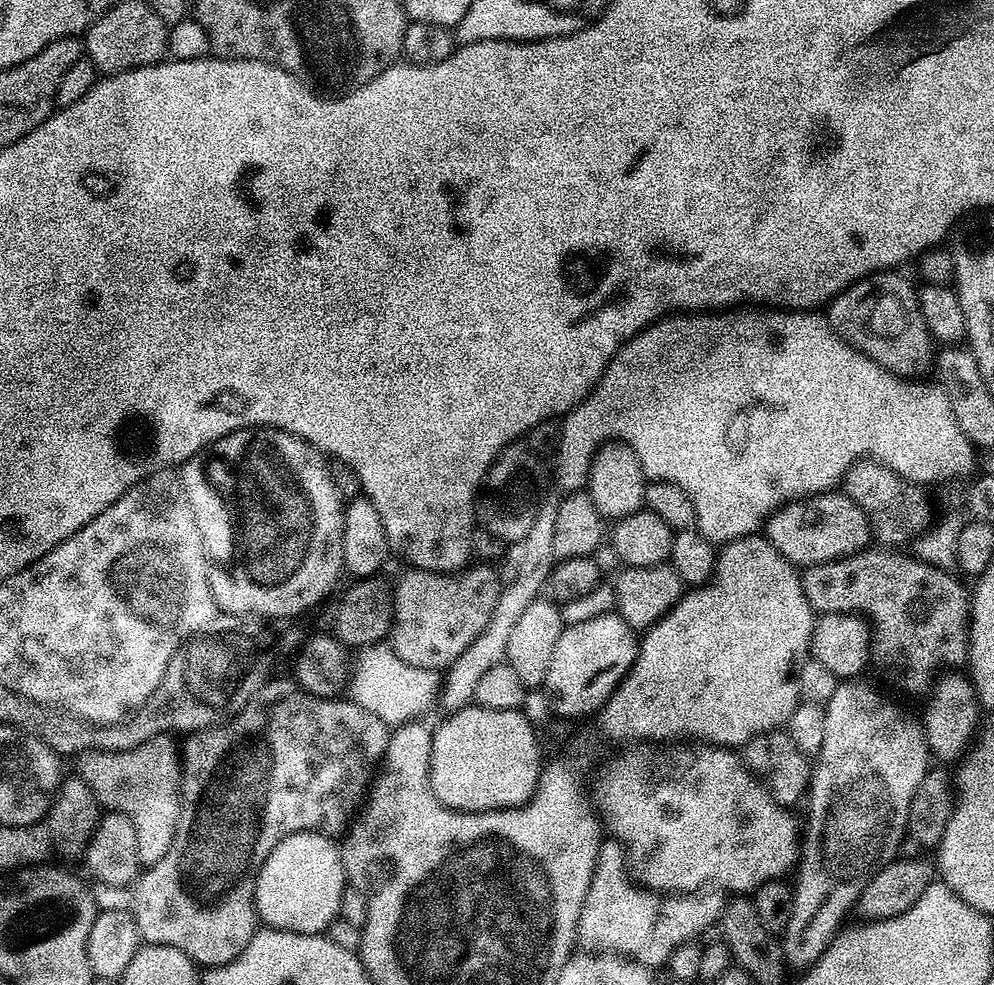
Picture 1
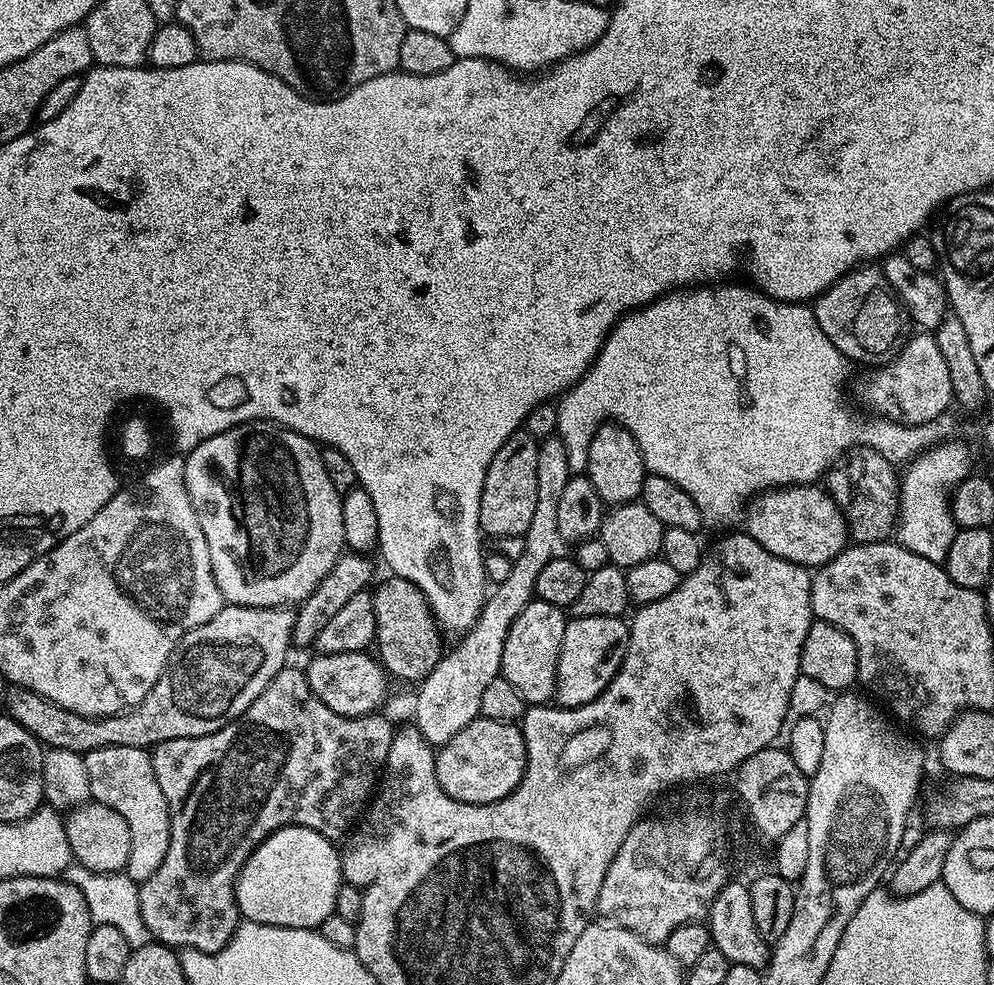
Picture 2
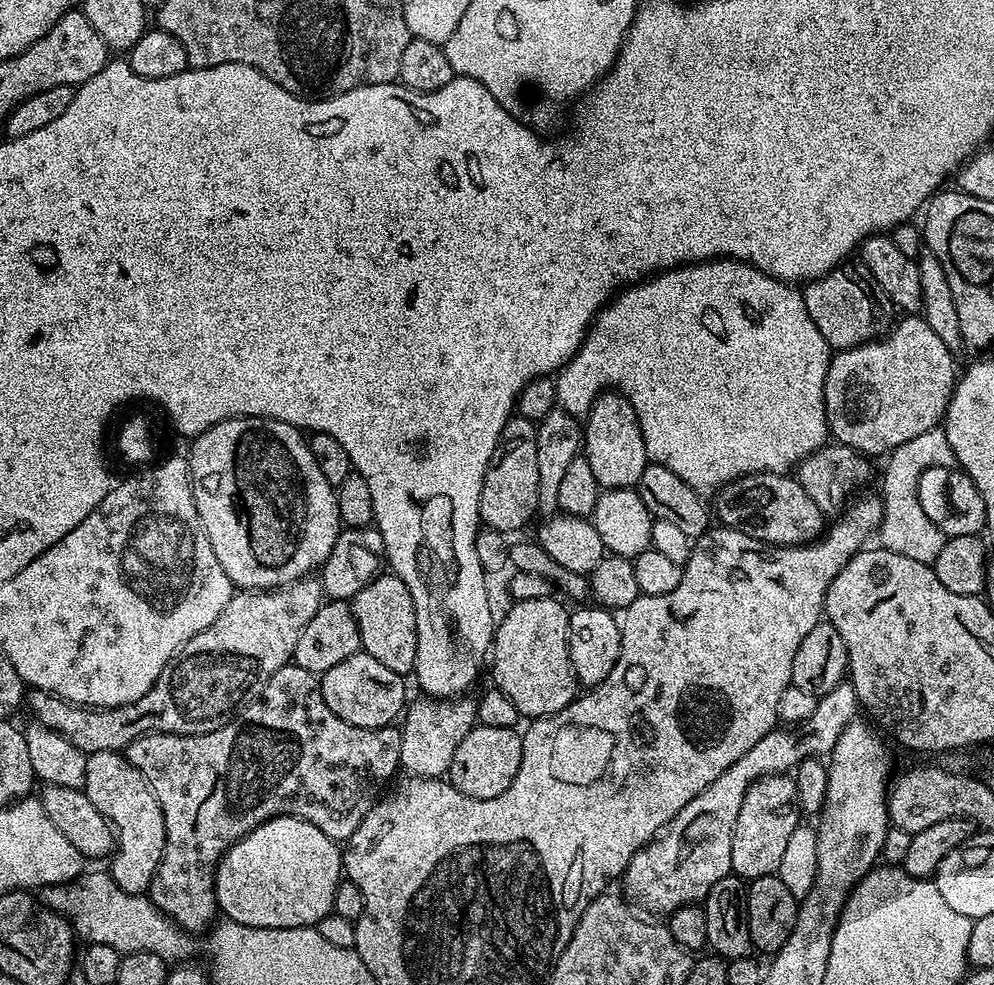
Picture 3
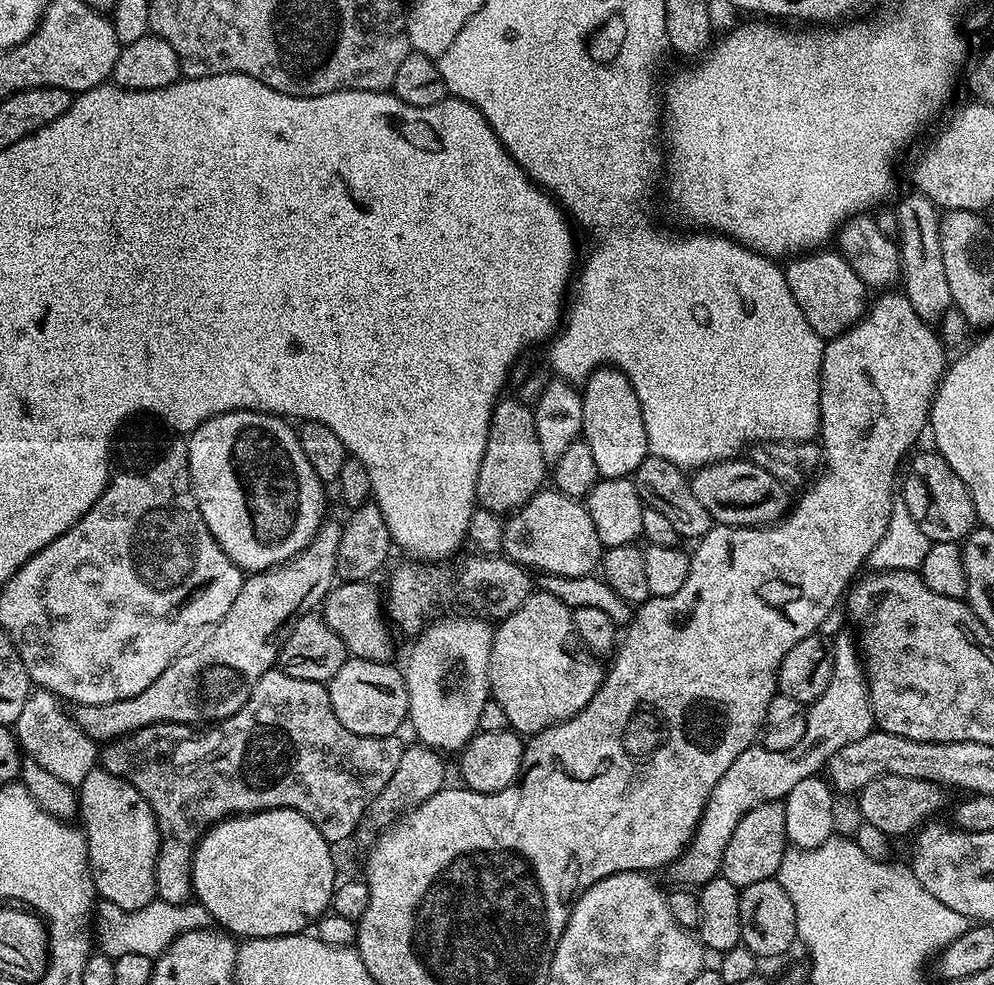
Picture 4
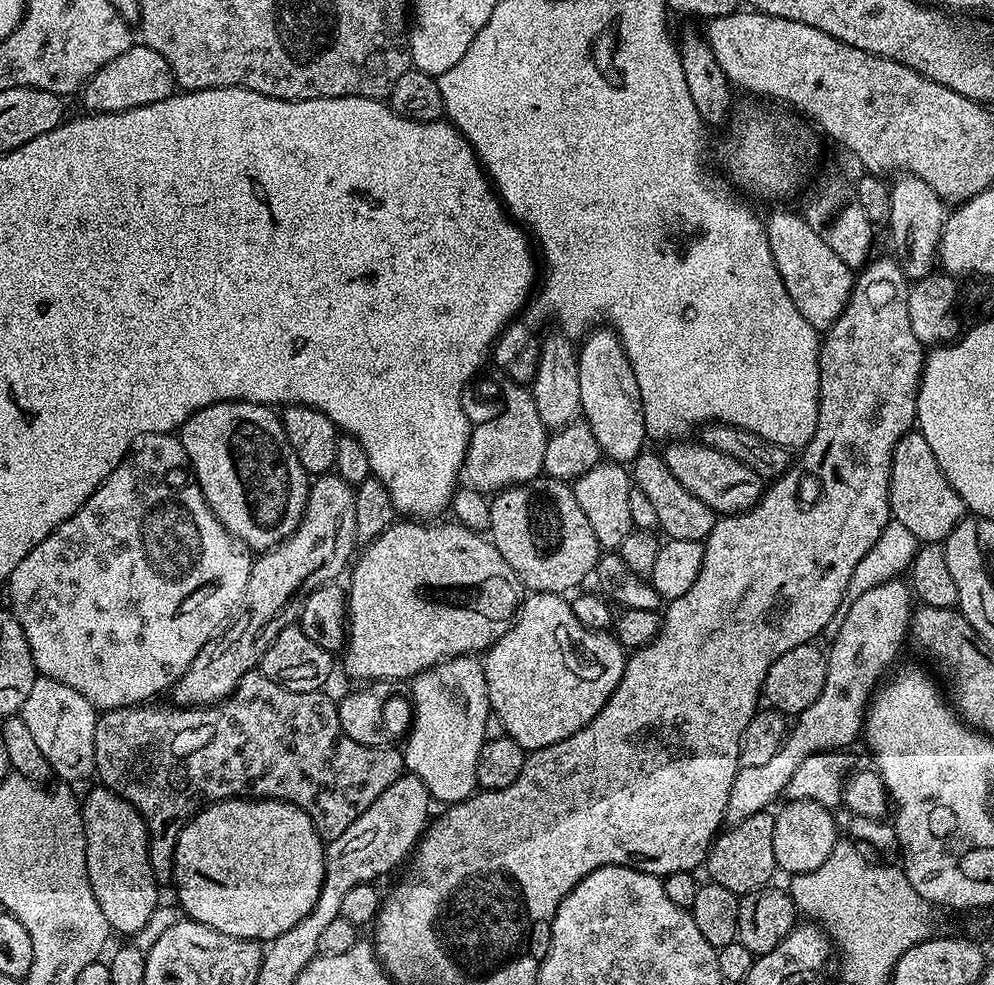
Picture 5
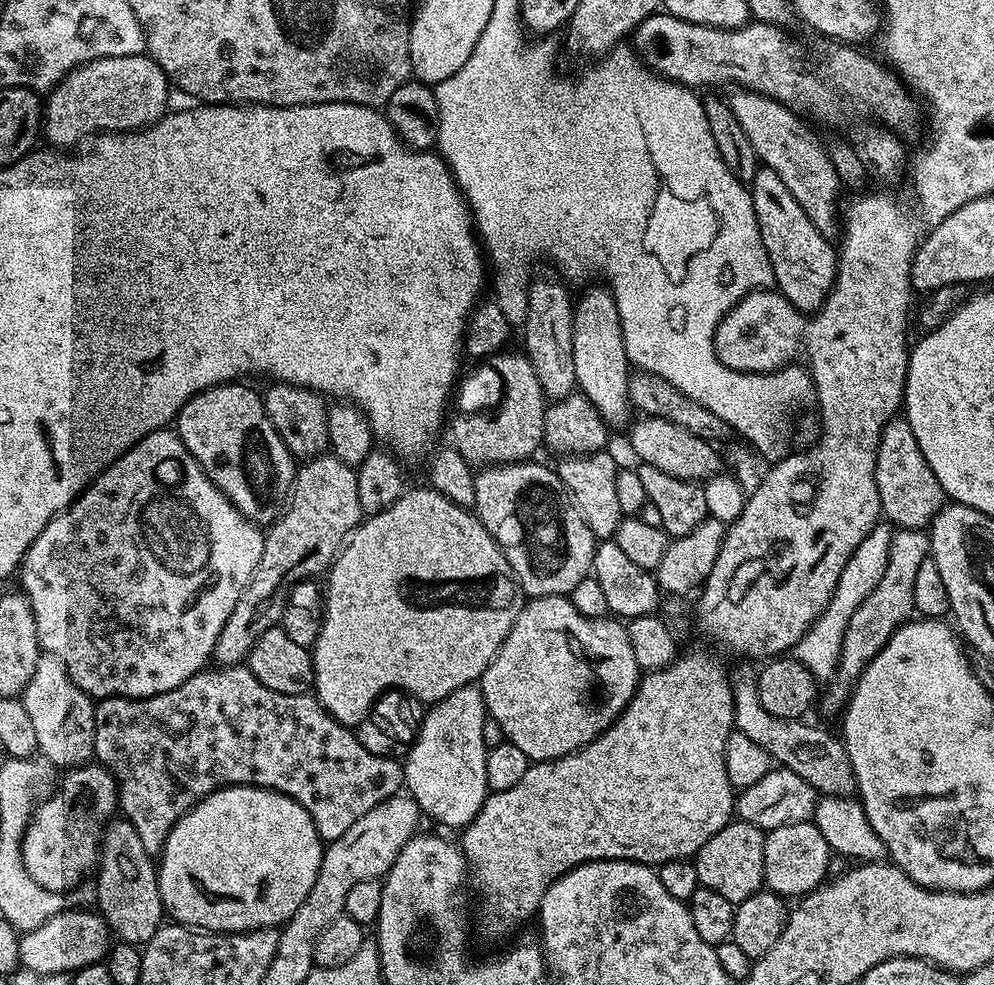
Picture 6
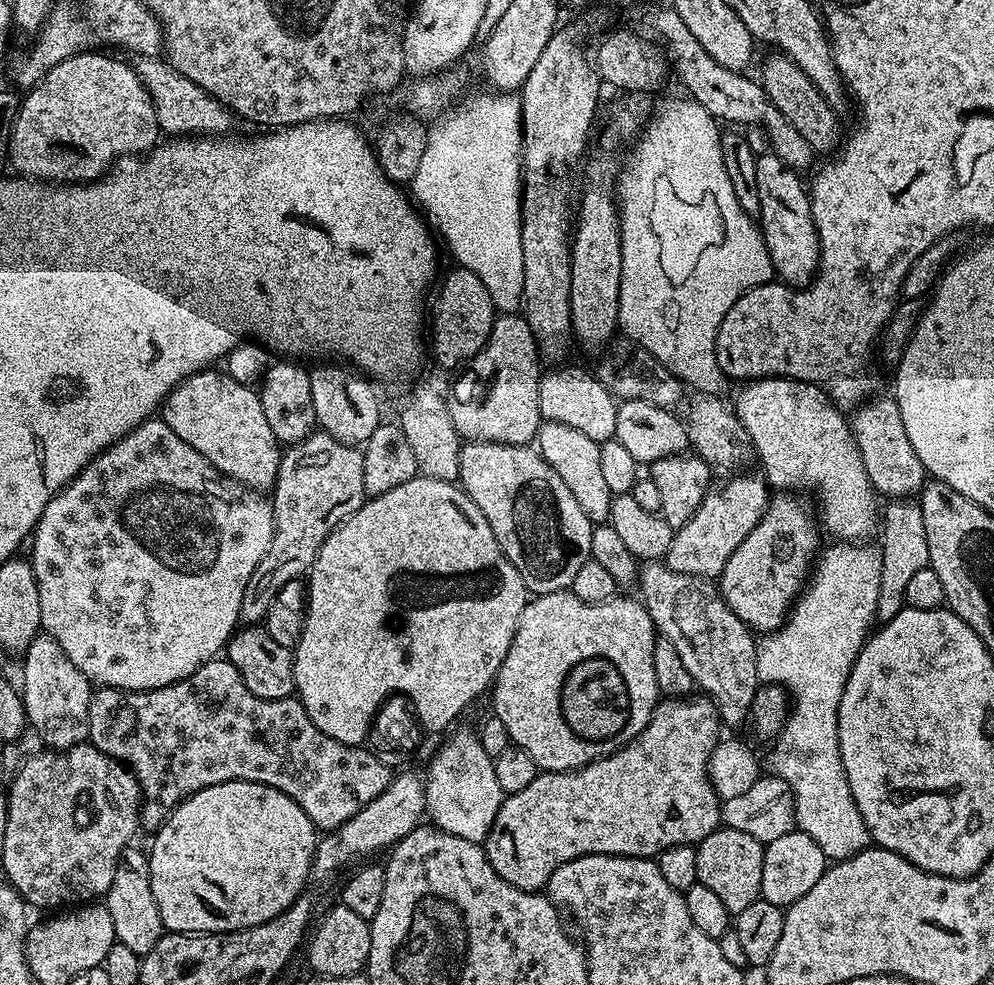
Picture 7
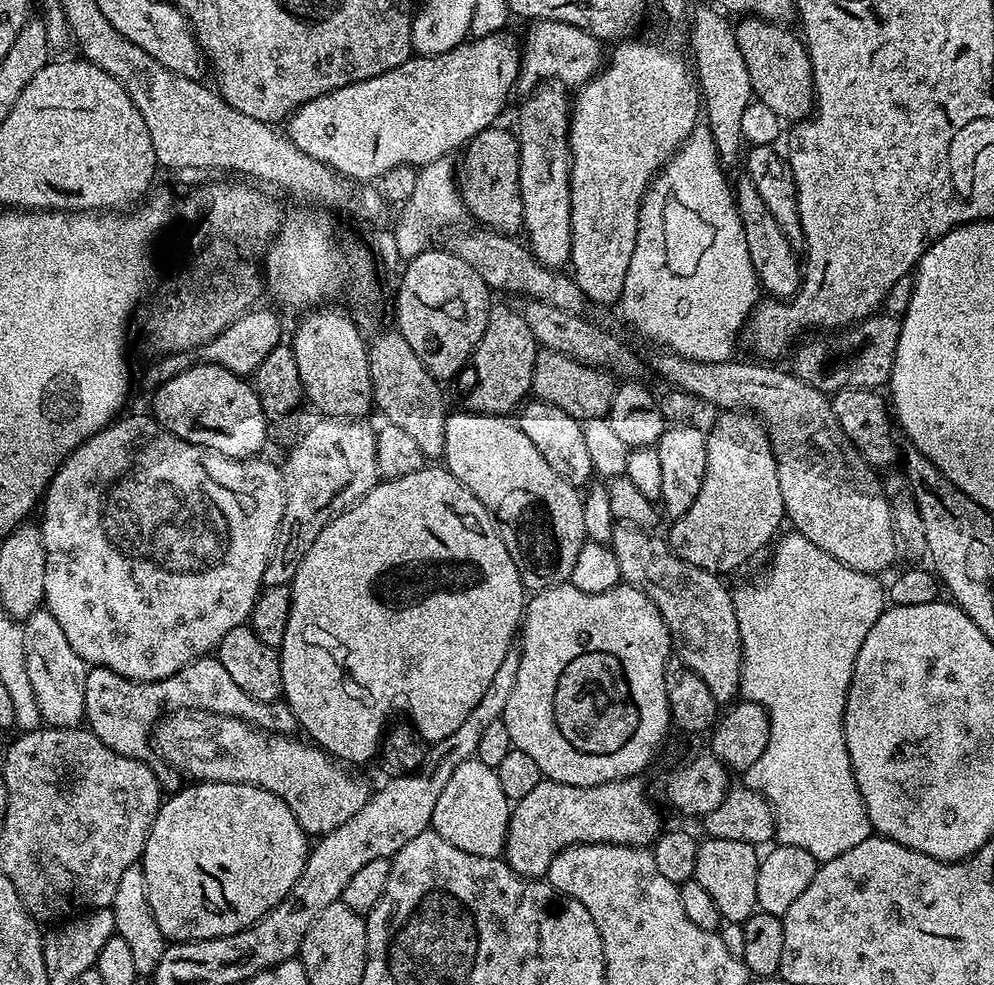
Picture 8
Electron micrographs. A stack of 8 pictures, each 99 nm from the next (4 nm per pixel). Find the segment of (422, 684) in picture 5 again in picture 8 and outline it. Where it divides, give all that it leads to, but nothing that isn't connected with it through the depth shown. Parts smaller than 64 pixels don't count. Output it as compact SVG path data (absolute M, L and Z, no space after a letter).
M473 758L450 774L450 782L446 782L438 806L434 806L430 828L446 842L458 846L458 850L466 850L466 854L499 857L508 837L509 815L510 801L502 790L502 782L498 782L496 769Z

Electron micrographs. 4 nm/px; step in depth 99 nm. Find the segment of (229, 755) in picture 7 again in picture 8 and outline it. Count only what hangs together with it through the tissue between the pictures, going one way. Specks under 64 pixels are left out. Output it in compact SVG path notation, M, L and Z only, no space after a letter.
M215 655L199 656L194 662L182 666L178 674L170 674L170 678L161 680L128 680L122 674L118 674L109 668L89 667L86 674L86 698L84 699L84 718L89 732L101 740L110 750L114 750L123 756L129 756L135 760L147 761L148 755L153 755L154 729L158 721L165 714L171 714L181 710L191 710L193 712L213 712L223 716L233 716L239 720L244 720L252 727L261 729L273 734L292 734L297 731L298 725L294 714L288 708L287 703L273 702L263 704L260 700L250 698L246 690L241 690L239 686L230 678L230 673L222 667L222 662L217 660Z

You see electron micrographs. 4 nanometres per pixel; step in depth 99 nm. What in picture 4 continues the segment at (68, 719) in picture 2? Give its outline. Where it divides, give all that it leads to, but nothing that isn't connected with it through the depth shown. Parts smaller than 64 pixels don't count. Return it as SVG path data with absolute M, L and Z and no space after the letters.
M325 519L310 546L306 546L306 550L299 552L293 560L287 560L276 568L268 568L265 572L251 573L238 590L234 606L226 610L223 618L199 643L182 653L173 664L166 666L166 670L162 670L162 674L158 674L158 678L154 678L154 682L150 682L142 694L134 694L134 698L118 698L118 702L105 704L77 704L74 708L76 724L91 740L107 742L155 724L211 726L242 710L256 689L258 678L262 678L262 674L269 672L279 661L280 648L285 638L292 633L298 618L308 612L316 612L337 583L338 546L342 534L340 520Z

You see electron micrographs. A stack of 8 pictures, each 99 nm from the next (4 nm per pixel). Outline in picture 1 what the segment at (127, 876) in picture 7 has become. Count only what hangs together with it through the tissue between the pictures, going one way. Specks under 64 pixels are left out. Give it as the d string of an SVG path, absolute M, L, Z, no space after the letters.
M171 735L155 736L142 746L125 752L82 752L75 771L94 790L96 800L105 809L126 814L138 834L138 858L147 866L166 855L180 817L180 774L182 756Z

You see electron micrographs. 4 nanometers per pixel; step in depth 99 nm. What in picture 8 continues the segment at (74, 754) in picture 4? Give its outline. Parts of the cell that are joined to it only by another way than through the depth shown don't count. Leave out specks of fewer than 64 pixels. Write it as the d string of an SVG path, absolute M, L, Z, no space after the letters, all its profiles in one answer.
M41 606L34 614L30 614L27 620L23 621L22 627L25 636L26 669L33 686L34 698L37 699L41 721L49 728L81 727L85 723L84 699L89 665L85 664L82 658L78 658L78 654L74 654L74 646L70 646L66 633L62 631L62 626L58 626L54 614L50 614L47 608Z

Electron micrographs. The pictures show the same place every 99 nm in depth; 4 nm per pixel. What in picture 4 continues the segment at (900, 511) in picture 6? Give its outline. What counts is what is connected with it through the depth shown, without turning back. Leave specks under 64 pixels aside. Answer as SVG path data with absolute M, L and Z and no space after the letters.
M935 450L918 452L907 461L908 473L904 476L902 502L910 518L918 522L918 530L922 530L922 534L926 534L926 538L930 541L951 544L963 541L964 537L977 527L978 521L974 502L962 478L958 478L958 474L950 470L946 458L942 458L939 452Z

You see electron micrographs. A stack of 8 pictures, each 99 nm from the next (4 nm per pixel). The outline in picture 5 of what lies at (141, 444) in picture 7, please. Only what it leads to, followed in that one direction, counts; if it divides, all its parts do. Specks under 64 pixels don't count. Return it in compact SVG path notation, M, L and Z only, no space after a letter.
M153 434L147 437L139 447L129 451L124 461L98 485L94 494L90 494L88 501L70 519L62 522L62 526L54 529L41 544L30 550L30 554L26 554L26 558L22 558L22 562L18 562L18 566L14 566L14 574L10 574L8 579L6 591L8 600L12 603L10 611L18 626L22 626L22 634L26 634L26 642L30 646L37 673L78 690L78 694L82 694L82 698L89 700L98 710L140 706L151 701L148 699L159 692L167 693L190 666L190 662L194 662L198 650L202 650L202 646L206 646L206 642L213 640L229 623L246 590L253 553L244 547L241 540L231 536L226 526L222 526L222 522L218 522L216 515L208 508L202 490L197 484L190 482L187 475L172 476L169 480L164 480L164 467L184 459L184 447L179 435Z

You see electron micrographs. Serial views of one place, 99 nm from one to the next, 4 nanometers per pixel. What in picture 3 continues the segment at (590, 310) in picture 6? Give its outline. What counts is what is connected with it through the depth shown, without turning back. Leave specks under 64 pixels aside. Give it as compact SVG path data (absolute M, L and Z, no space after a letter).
M602 392L592 403L582 424L582 455L590 462L590 470L594 470L601 489L635 488L638 478L642 478L642 470L650 463L646 442L634 406L620 393Z

